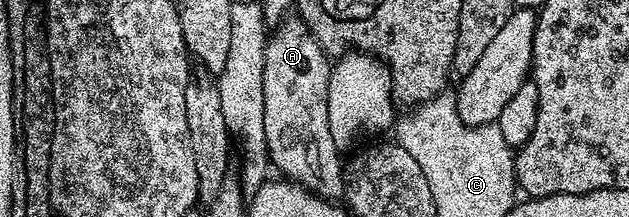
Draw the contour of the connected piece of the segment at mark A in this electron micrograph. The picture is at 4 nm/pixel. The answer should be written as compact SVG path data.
M298 17L284 18L272 31L266 36L264 45L264 127L268 157L274 170L279 170L276 172L280 176L286 177L292 183L298 183L306 191L320 195L322 199L338 200L345 191L345 163L342 158L339 160L341 151L333 143L329 131L329 79L332 60Z

